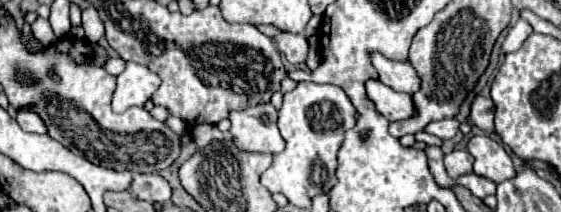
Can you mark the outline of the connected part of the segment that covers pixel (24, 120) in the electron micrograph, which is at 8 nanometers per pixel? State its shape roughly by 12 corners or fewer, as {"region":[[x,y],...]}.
{"region":[[32,106],[20,108],[16,120],[22,130],[46,134],[42,120]]}

